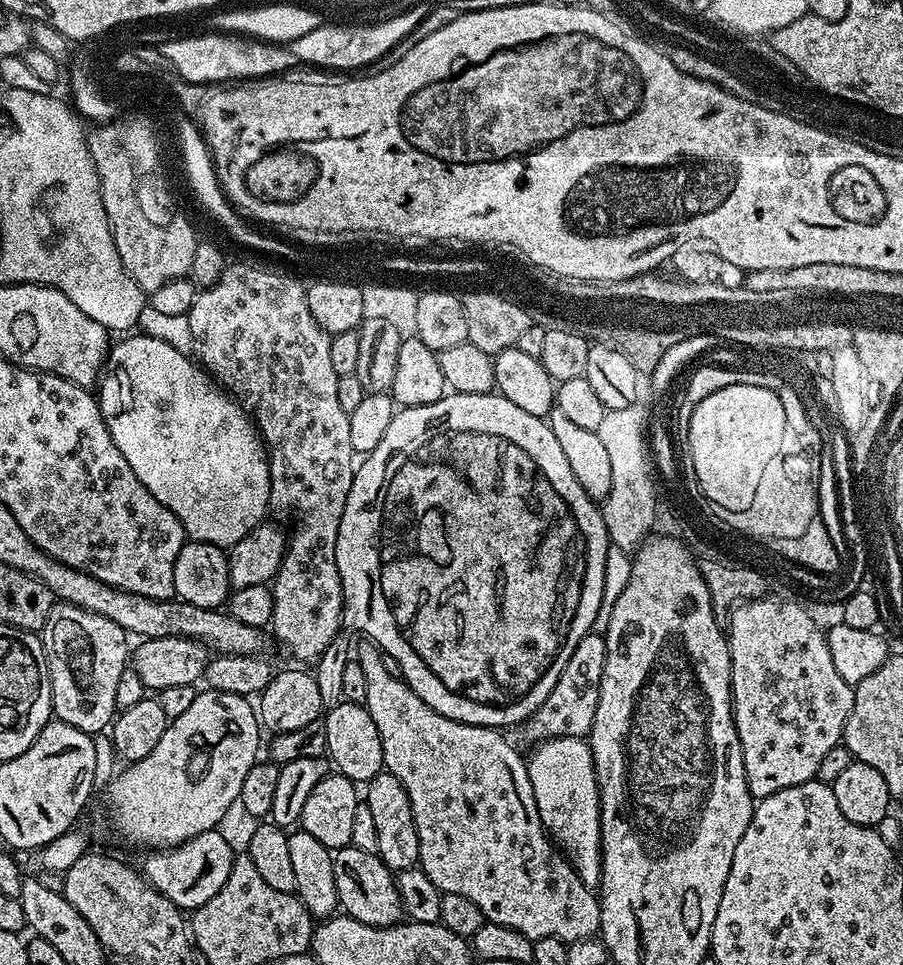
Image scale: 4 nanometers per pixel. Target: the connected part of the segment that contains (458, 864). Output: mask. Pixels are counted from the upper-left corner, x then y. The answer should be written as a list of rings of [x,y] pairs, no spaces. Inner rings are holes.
[[[364,642],[360,649],[354,652],[355,659],[360,661],[362,674],[366,674],[366,702],[370,718],[374,718],[374,726],[378,726],[378,738],[382,738],[382,758],[387,772],[394,774],[402,786],[406,786],[406,794],[410,798],[410,806],[414,814],[414,826],[418,830],[418,846],[420,847],[420,862],[418,867],[438,886],[441,894],[462,894],[462,898],[470,898],[478,910],[482,910],[485,921],[489,924],[506,926],[518,930],[527,940],[534,941],[538,938],[558,938],[565,944],[570,945],[575,940],[586,940],[595,937],[600,930],[600,902],[597,893],[587,888],[578,878],[578,874],[572,869],[571,864],[564,858],[563,852],[559,851],[552,843],[547,832],[544,831],[544,823],[538,818],[538,806],[534,802],[534,786],[530,786],[530,774],[525,757],[520,757],[520,752],[504,737],[503,731],[495,728],[483,728],[477,724],[463,724],[457,720],[451,720],[440,716],[414,690],[406,681],[394,678],[386,670],[382,663],[384,653],[371,642]]]

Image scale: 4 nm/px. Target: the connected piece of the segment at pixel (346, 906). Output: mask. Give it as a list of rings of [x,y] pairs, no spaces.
[[[349,846],[335,849],[332,852],[332,861],[334,862],[334,886],[343,915],[379,928],[389,928],[392,924],[401,923],[402,905],[396,877],[393,869],[383,864],[377,853]]]

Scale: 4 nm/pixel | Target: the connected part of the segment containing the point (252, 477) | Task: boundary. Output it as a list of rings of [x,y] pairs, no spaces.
[[[128,334],[125,340],[120,340],[108,349],[108,358],[100,373],[98,381],[98,403],[100,413],[110,430],[110,438],[114,438],[114,444],[118,450],[122,450],[122,458],[130,462],[130,470],[138,474],[138,482],[166,506],[166,510],[173,512],[184,527],[184,535],[188,540],[197,540],[213,544],[219,548],[228,550],[233,544],[238,543],[250,530],[254,530],[265,519],[264,511],[269,511],[268,495],[270,494],[270,470],[268,469],[269,449],[258,431],[253,417],[245,412],[243,407],[223,387],[217,386],[207,371],[191,355],[179,353],[169,342],[160,341],[158,338],[143,334]]]

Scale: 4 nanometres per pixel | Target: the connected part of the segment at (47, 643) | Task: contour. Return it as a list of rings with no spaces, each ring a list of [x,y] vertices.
[[[60,602],[46,618],[42,639],[44,650],[48,653],[48,669],[52,679],[53,717],[89,734],[97,734],[103,728],[105,731],[118,712],[114,698],[118,678],[122,678],[124,669],[130,664],[129,633],[118,626],[118,622],[110,622],[110,618],[104,618],[102,614],[94,614],[85,608]]]

